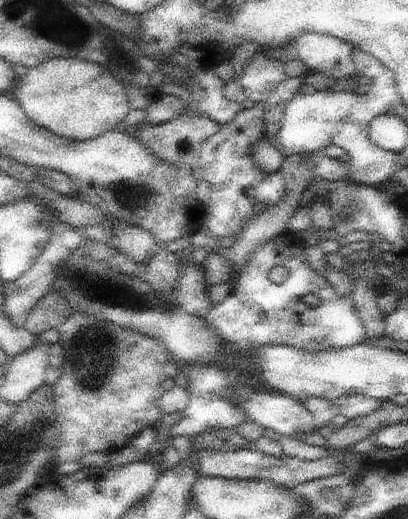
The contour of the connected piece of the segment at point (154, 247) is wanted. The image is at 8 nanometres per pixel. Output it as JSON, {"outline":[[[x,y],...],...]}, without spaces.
{"outline":[[[114,220],[111,233],[117,237],[116,244],[121,252],[137,263],[149,263],[151,257],[161,249],[155,237],[142,227]]]}

